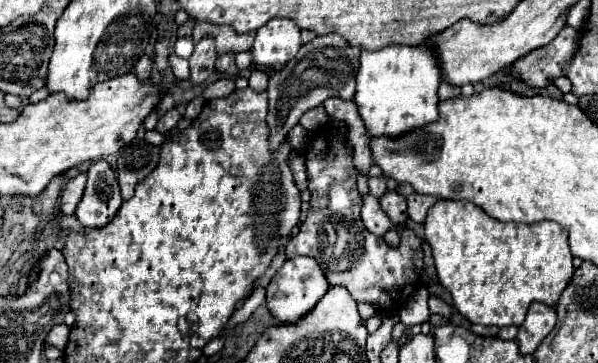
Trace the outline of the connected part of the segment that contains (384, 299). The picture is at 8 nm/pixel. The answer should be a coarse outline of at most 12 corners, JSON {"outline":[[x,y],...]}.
{"outline":[[310,135],[310,211],[288,259],[392,313],[420,279],[422,239],[360,219],[352,145]]}

